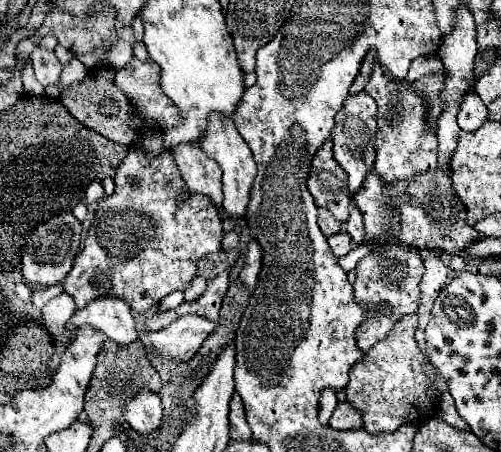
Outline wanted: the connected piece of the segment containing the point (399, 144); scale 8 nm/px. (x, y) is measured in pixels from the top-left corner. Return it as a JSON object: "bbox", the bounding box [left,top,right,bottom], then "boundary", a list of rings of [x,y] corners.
{"bbox":[365,63,437,185],"boundary":[[[375,63],[365,91],[377,103],[377,139],[375,139],[375,171],[387,185],[393,181],[409,181],[415,175],[437,167],[437,125],[427,119],[429,101],[411,89],[411,83],[393,83]]]}

